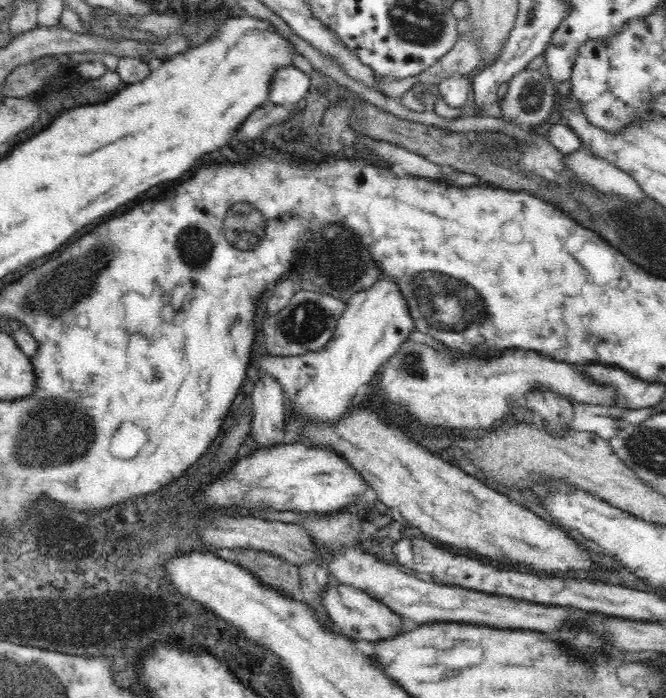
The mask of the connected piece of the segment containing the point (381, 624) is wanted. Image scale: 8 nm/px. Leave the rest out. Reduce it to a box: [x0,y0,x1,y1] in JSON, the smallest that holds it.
[321,579,402,642]

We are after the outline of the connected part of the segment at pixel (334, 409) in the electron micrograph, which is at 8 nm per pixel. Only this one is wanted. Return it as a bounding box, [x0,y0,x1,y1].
[256,277,412,424]

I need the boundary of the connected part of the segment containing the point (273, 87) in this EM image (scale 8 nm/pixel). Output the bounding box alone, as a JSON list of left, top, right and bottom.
[269,65,310,107]

